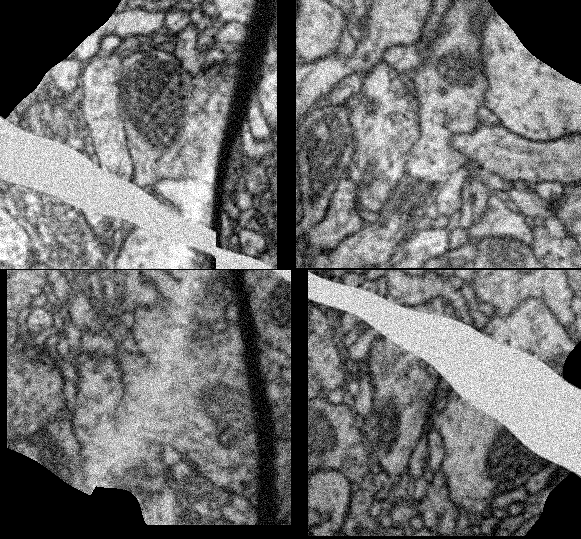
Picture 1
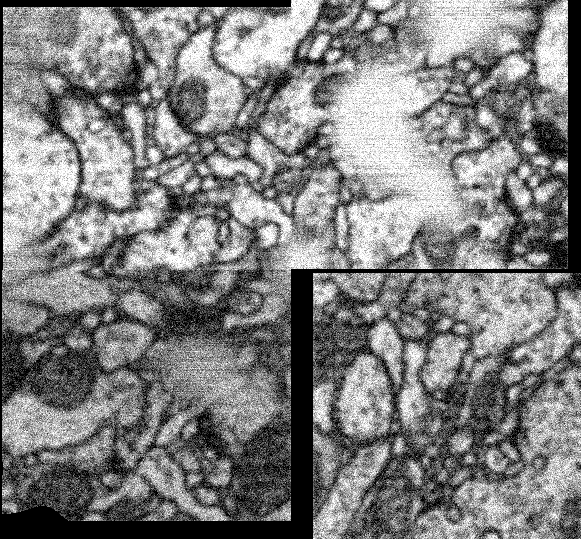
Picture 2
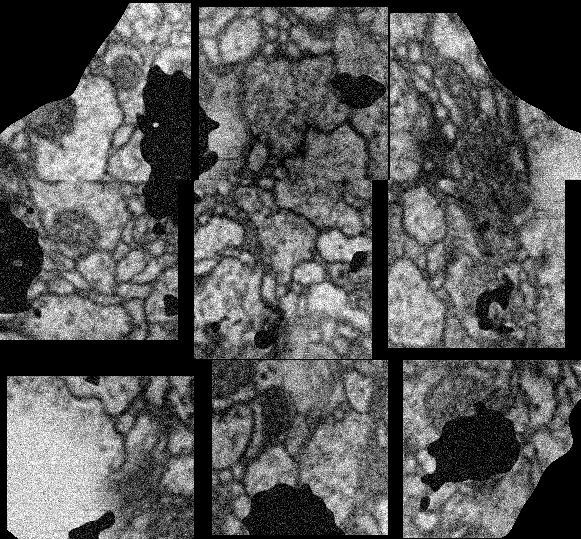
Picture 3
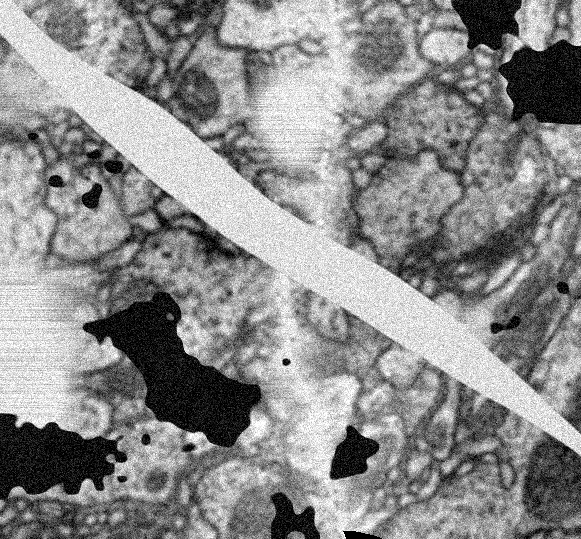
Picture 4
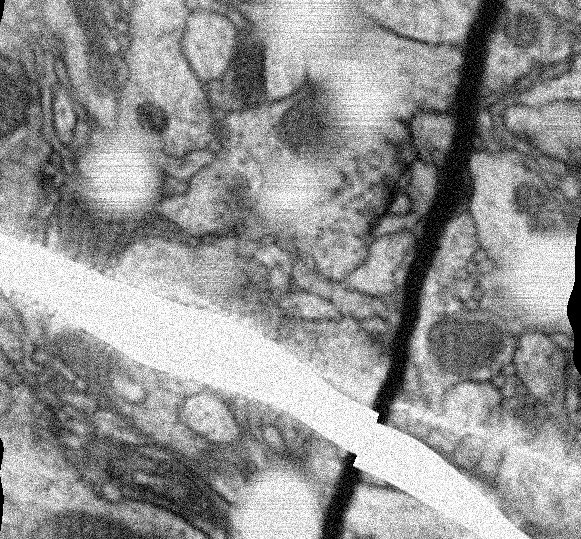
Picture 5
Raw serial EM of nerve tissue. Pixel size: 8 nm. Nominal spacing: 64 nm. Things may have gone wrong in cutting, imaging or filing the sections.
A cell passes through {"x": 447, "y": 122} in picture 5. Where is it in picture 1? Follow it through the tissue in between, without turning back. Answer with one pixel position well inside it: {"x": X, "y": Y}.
{"x": 500, "y": 221}

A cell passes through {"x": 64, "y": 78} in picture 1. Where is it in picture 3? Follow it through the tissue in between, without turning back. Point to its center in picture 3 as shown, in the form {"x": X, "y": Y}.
{"x": 561, "y": 427}

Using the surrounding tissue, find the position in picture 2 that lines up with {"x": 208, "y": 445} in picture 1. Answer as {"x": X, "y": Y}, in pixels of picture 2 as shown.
{"x": 484, "y": 243}

